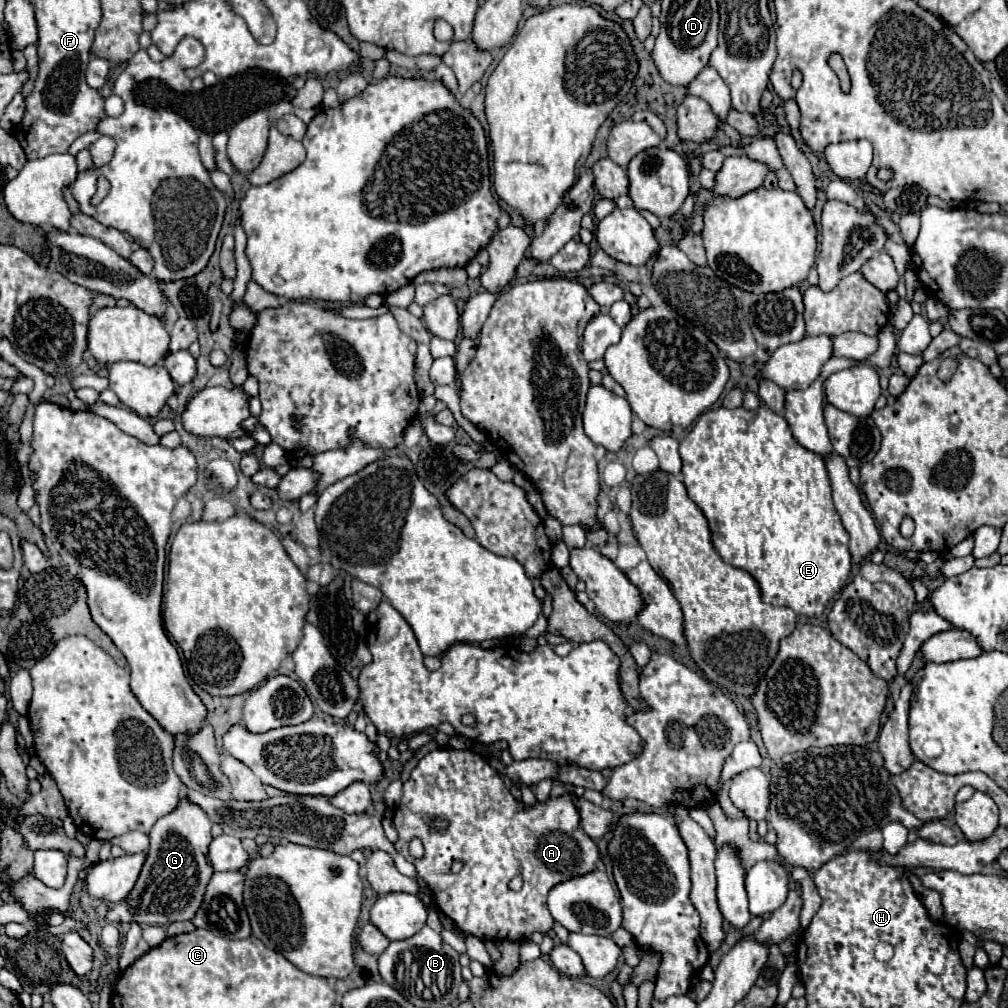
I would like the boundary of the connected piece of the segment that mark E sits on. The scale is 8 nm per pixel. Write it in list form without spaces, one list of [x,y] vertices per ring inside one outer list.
[[[759,405],[755,411],[747,411],[743,407],[737,409],[713,409],[713,411],[705,411],[695,423],[693,429],[689,431],[689,435],[681,441],[679,445],[679,455],[683,459],[683,483],[687,487],[687,495],[693,503],[697,503],[697,507],[703,511],[703,515],[709,521],[709,529],[711,529],[711,543],[715,547],[715,551],[723,557],[725,563],[745,569],[747,573],[751,573],[755,577],[755,581],[759,583],[761,589],[761,599],[769,605],[785,605],[789,609],[793,609],[797,615],[807,615],[807,617],[819,617],[825,607],[829,605],[829,601],[845,587],[849,573],[851,573],[851,553],[849,553],[849,535],[841,523],[841,517],[833,505],[831,499],[831,483],[827,477],[827,469],[825,463],[819,455],[807,451],[805,447],[801,447],[795,437],[791,435],[791,429],[785,421],[783,415],[773,413],[767,405]]]

